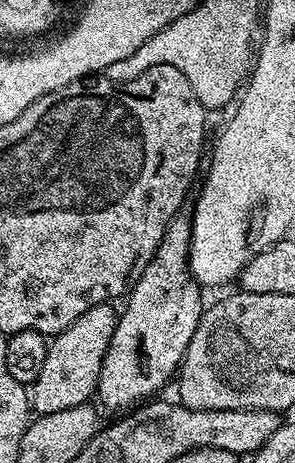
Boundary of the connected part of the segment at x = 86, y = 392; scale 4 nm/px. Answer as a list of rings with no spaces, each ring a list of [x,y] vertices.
[[[111,303],[89,307],[89,311],[69,323],[65,331],[50,338],[45,363],[41,363],[41,371],[29,389],[29,405],[36,414],[65,411],[69,407],[88,404],[96,396],[105,351],[109,351],[115,330],[115,307]]]

